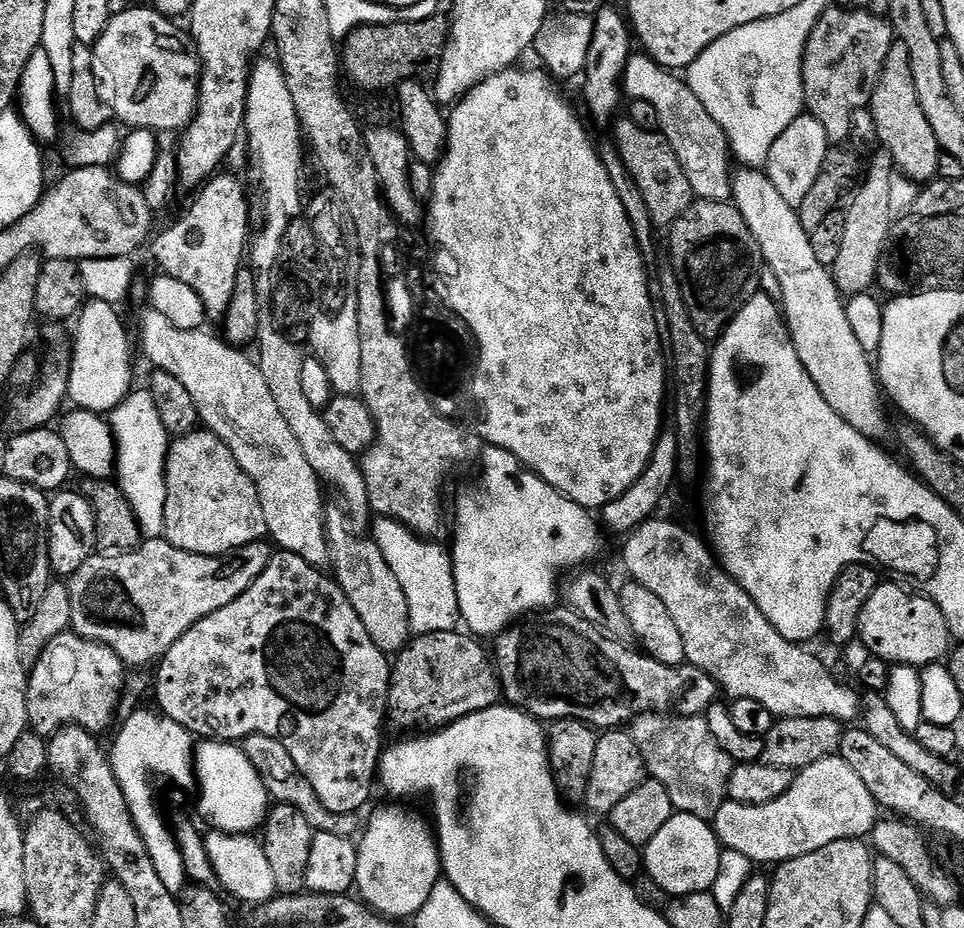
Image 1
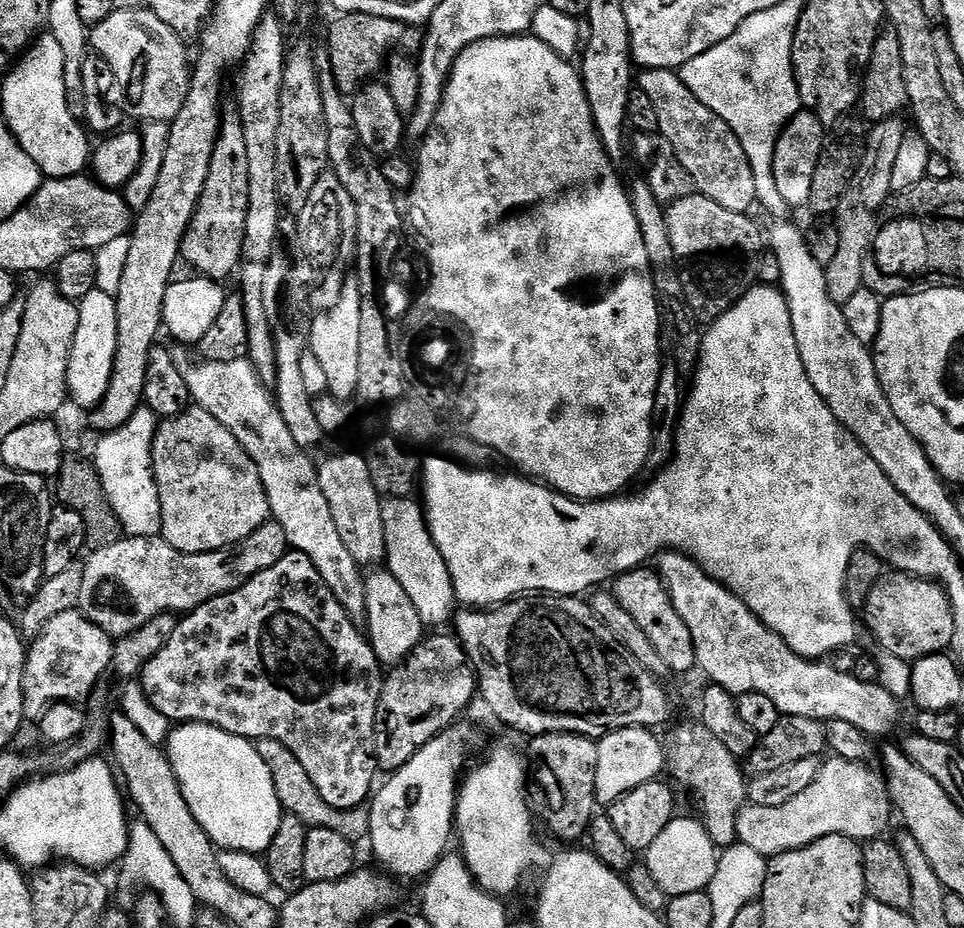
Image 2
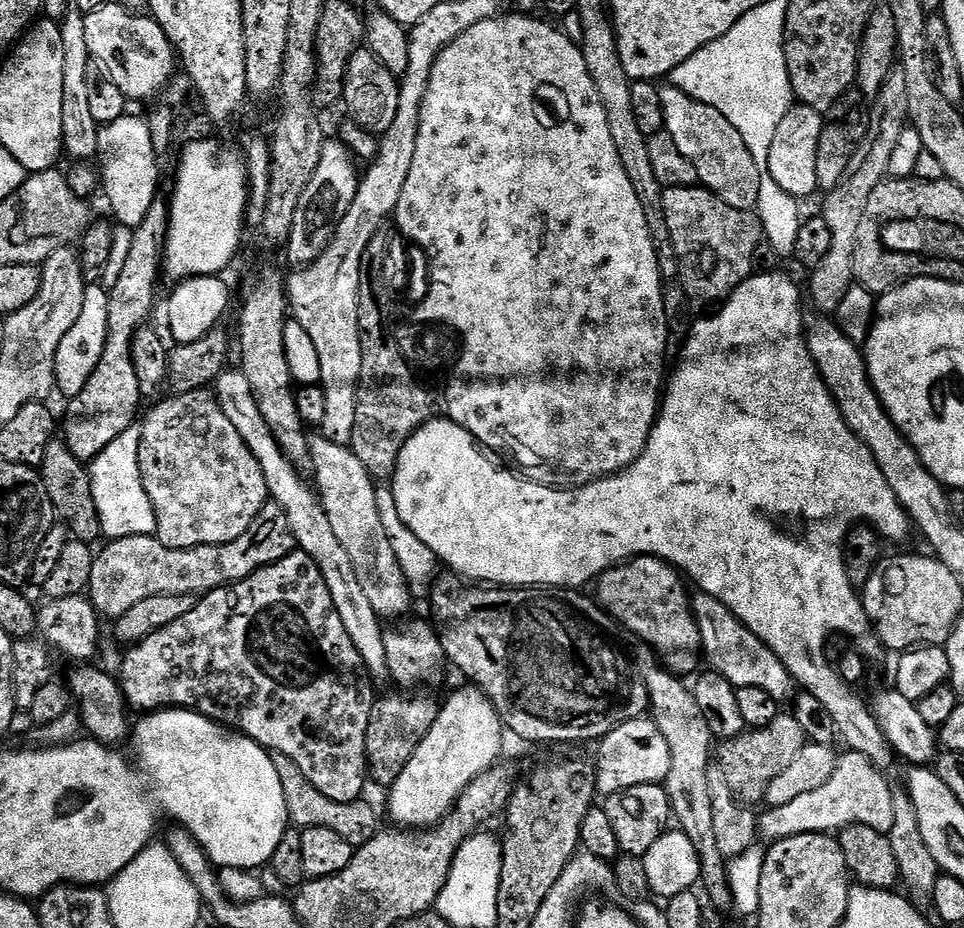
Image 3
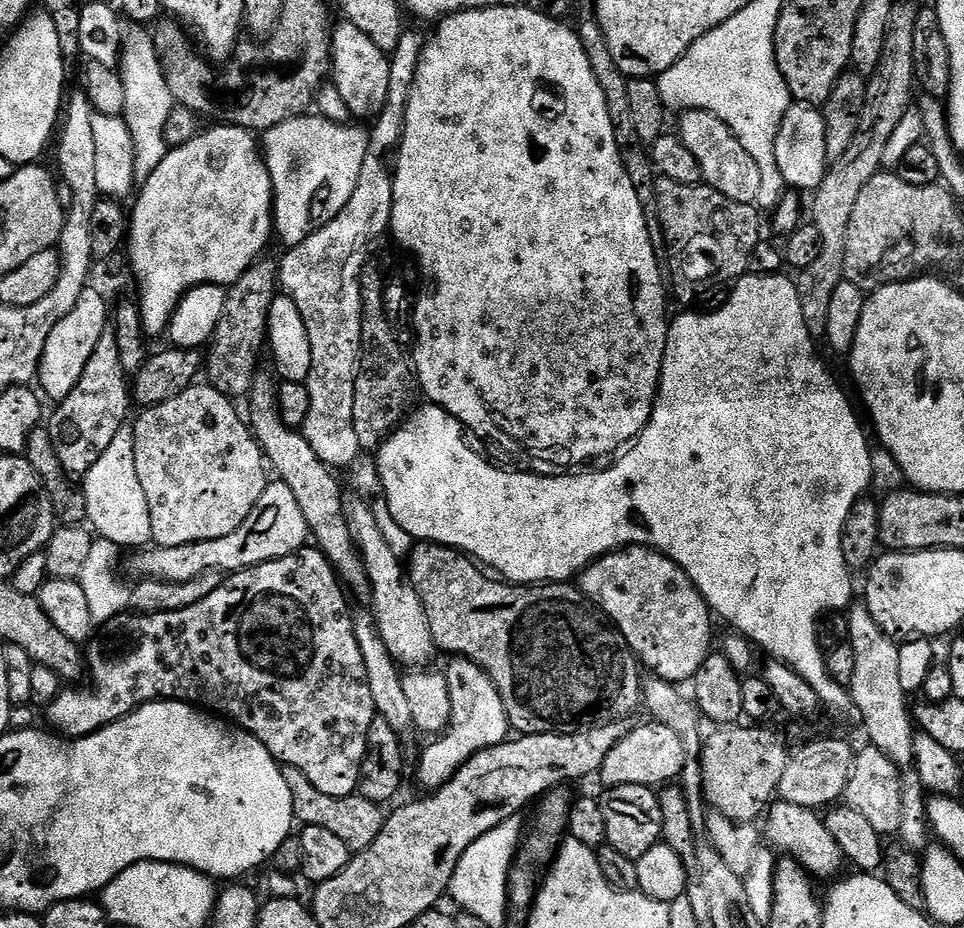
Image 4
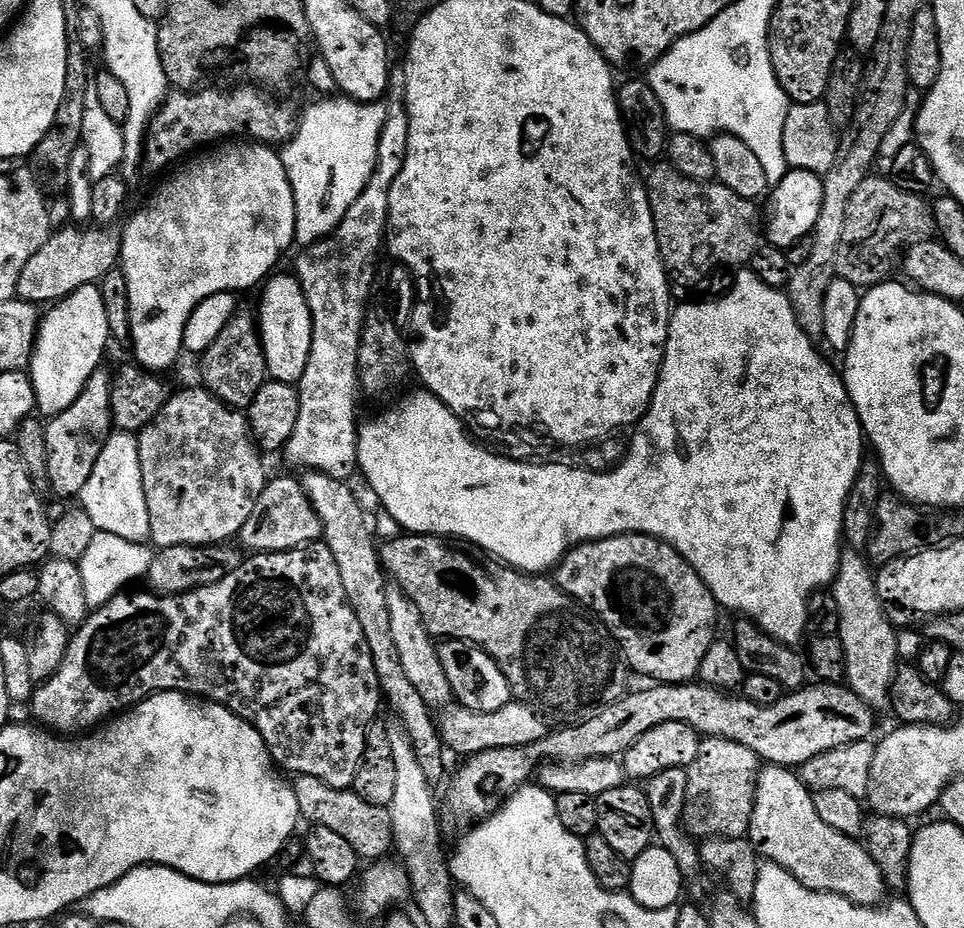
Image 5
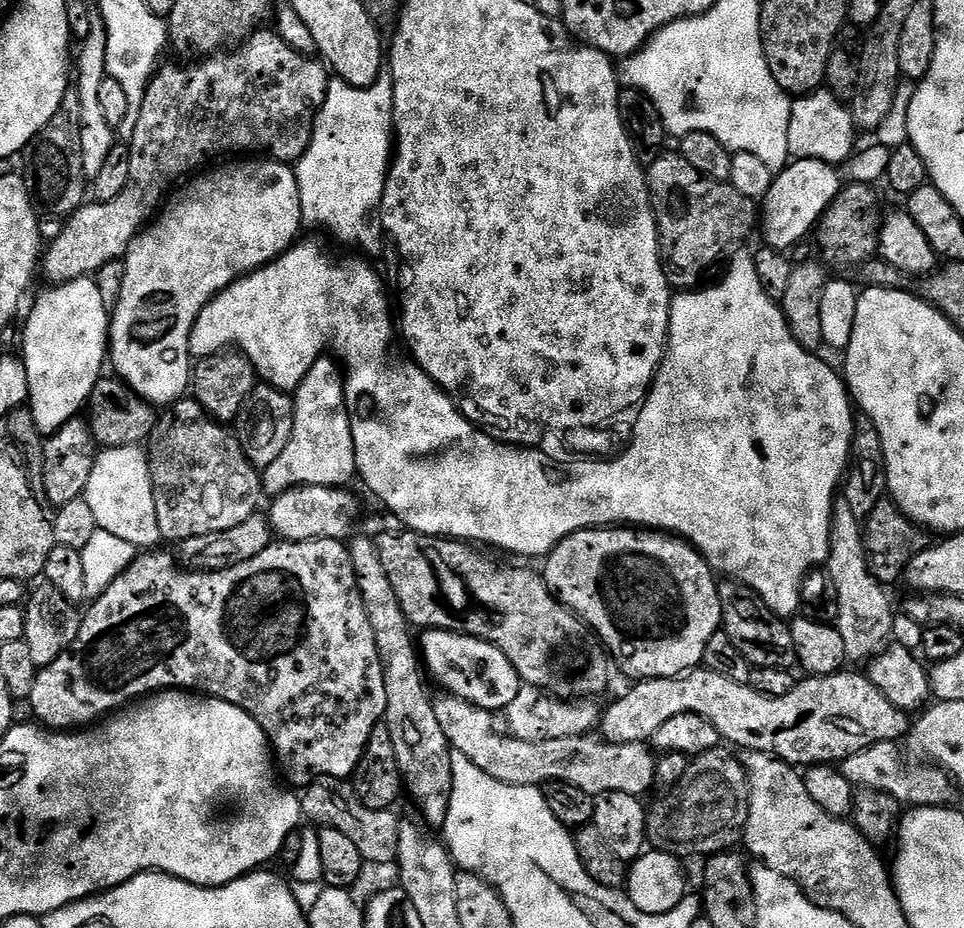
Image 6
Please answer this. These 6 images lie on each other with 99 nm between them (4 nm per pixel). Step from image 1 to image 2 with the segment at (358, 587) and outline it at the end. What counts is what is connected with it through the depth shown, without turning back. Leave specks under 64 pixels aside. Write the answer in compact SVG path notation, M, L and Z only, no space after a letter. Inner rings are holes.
M372 570L364 576L366 635L381 665L395 666L409 656L426 635L426 625L410 602L410 597L394 574L387 570Z

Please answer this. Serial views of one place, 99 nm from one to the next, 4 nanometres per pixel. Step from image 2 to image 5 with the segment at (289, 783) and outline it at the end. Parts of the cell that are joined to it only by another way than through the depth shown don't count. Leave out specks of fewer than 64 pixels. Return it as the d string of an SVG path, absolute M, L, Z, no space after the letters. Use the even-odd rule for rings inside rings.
M297 776L294 780L298 810L301 817L312 826L327 826L335 830L340 837L346 838L350 846L360 855L361 861L375 862L385 859L393 851L392 823L386 808L370 806L370 802L362 802L358 794L347 788L326 786L318 778Z

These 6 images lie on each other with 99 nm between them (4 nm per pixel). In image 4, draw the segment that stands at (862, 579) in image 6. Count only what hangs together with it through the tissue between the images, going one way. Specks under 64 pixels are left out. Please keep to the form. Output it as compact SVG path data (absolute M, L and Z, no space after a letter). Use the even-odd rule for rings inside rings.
M857 602L852 609L847 609L848 639L847 643L854 646L854 658L858 663L854 670L854 682L850 686L852 705L855 711L860 711L864 719L864 728L868 731L871 747L882 750L895 762L902 772L902 787L904 790L904 817L898 833L898 840L908 850L917 854L923 853L929 847L930 825L926 819L929 797L926 795L924 783L916 773L914 764L914 716L910 704L906 701L906 693L902 690L902 678L898 675L898 654L900 644L891 640L874 622L874 614L863 603Z

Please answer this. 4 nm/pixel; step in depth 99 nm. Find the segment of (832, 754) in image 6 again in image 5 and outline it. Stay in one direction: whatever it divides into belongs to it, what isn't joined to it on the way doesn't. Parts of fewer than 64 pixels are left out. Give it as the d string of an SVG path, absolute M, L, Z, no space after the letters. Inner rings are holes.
M699 682L657 683L648 687L652 688L629 691L627 696L606 706L586 722L561 727L561 732L549 731L546 738L530 746L486 750L467 757L448 788L449 814L464 825L486 820L506 803L509 796L529 783L545 762L570 765L584 760L623 757L624 752L646 734L646 730L654 730L654 726L662 726L662 722L686 722L694 726L701 737L721 736L730 742L738 742L754 750L761 761L793 770L818 754L869 739L876 728L877 713L874 709L858 698L851 688L840 684L812 682L789 691L774 706L754 706L754 702L739 695L709 688Z

